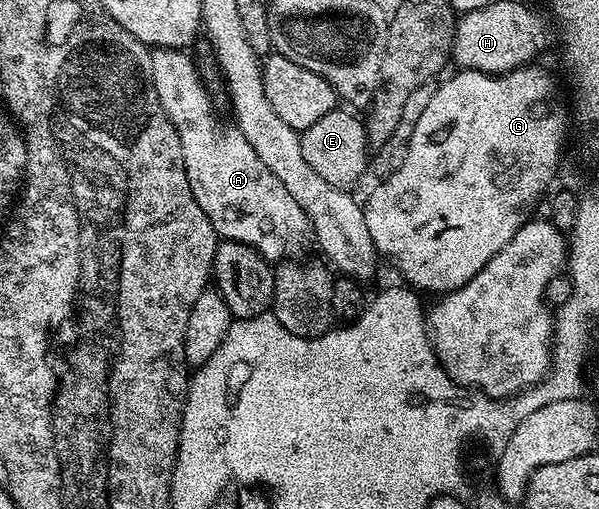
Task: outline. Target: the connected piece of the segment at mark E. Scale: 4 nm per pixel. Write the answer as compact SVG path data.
M335 107L331 113L324 115L324 119L316 119L312 127L301 130L300 136L304 160L308 162L308 167L312 167L312 171L316 171L320 179L332 183L332 187L340 187L347 191L353 190L355 188L353 185L361 179L362 172L364 174L367 172L368 142L366 126L361 116L345 108Z

